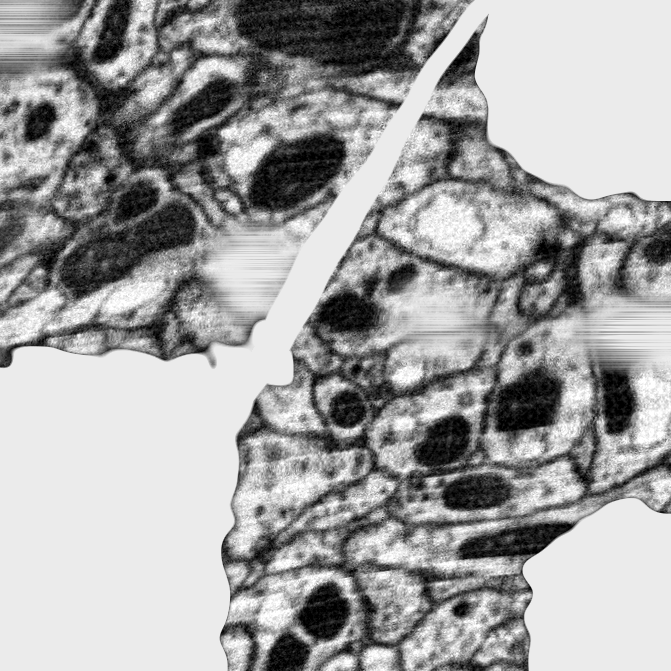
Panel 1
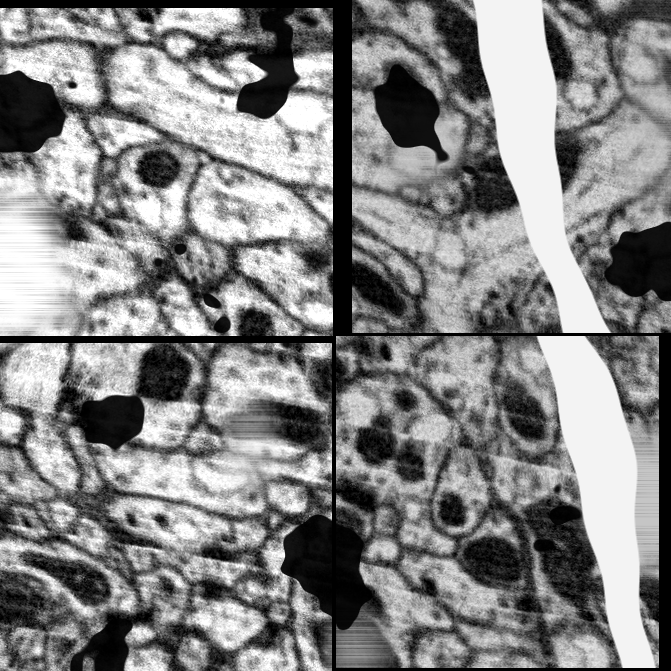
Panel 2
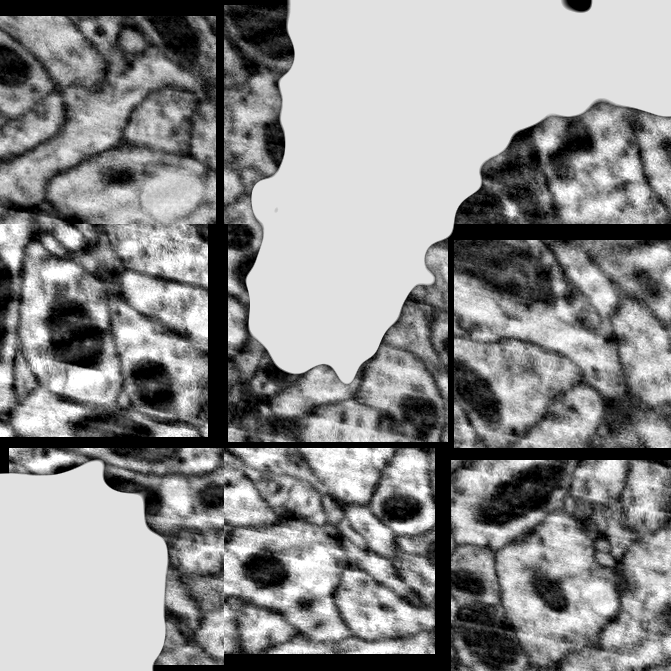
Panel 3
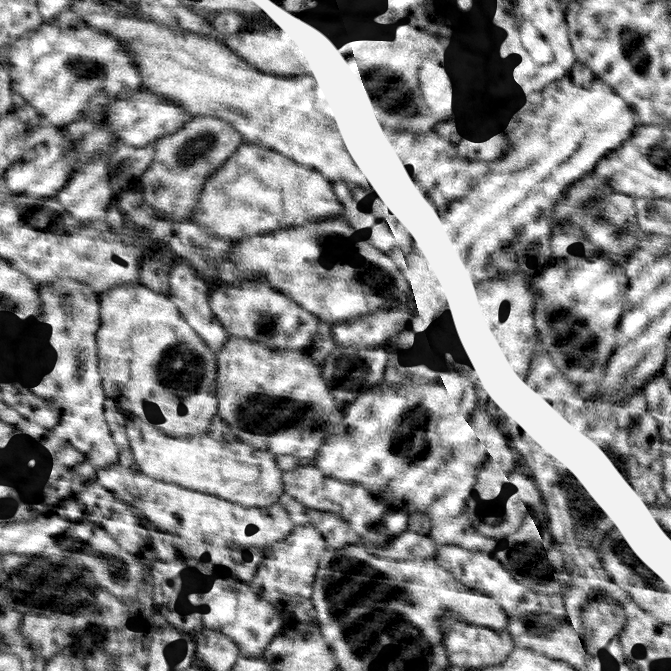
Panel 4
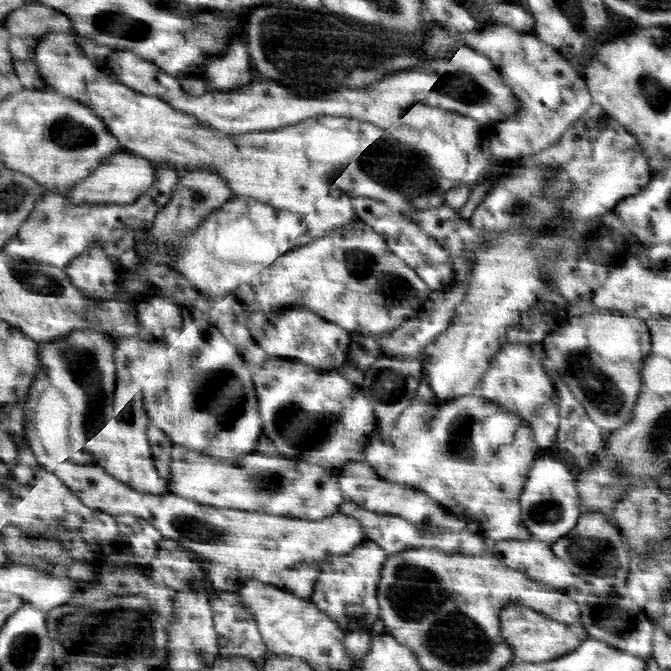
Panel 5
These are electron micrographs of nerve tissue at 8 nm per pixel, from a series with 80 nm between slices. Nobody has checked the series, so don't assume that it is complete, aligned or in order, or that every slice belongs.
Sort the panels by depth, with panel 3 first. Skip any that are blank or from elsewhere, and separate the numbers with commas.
3, 1, 5, 4, 2

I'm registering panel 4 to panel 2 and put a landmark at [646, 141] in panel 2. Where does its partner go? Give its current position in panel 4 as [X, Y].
[608, 99]

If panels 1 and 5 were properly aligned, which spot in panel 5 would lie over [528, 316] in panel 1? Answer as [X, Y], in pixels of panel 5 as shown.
[169, 335]

